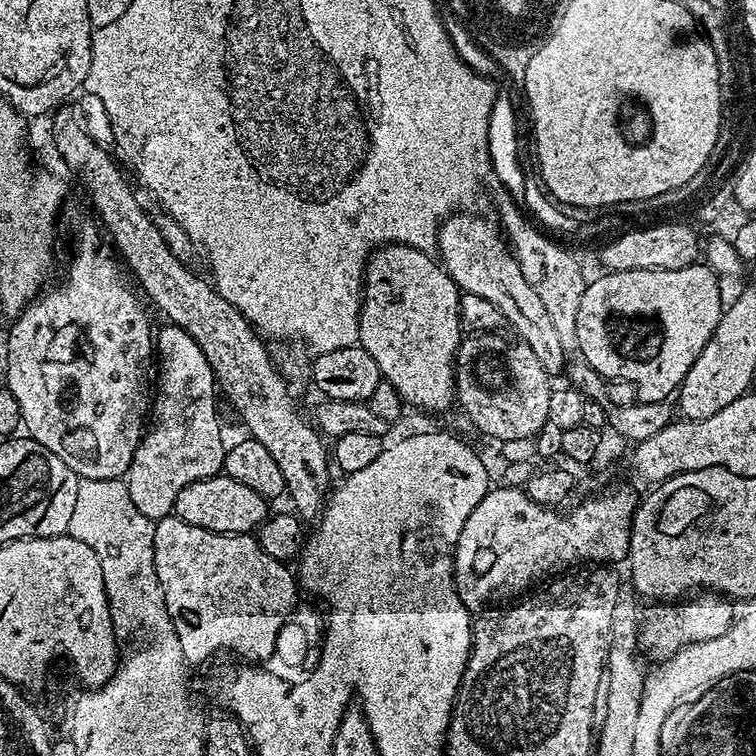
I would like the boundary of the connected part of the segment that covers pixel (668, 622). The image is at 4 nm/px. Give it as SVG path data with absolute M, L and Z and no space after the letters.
M711 590L696 594L693 600L681 599L679 602L660 602L643 613L639 621L640 646L645 653L656 662L663 662L672 657L687 644L706 642L710 638L718 638L718 634L726 634L734 619L731 599L725 598Z

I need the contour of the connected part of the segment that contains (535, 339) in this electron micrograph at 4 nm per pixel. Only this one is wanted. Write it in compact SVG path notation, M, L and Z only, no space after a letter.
M459 215L447 217L436 233L436 248L440 252L438 260L444 271L460 287L461 293L478 294L478 298L494 302L510 328L512 324L511 331L524 340L530 350L534 350L538 362L542 362L542 370L546 370L552 378L556 378L559 372L561 375L566 368L562 338L558 338L558 330L554 330L554 322L551 321L542 298L538 298L535 286L526 282L526 274L522 274L516 253L512 251L501 229L480 216Z

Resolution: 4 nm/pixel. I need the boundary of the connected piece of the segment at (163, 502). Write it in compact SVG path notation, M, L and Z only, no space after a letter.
M165 323L165 328L155 333L154 348L158 353L158 368L160 364L160 381L154 384L154 416L156 421L147 425L146 431L140 437L140 445L134 450L134 458L130 462L126 473L126 483L130 490L130 498L142 514L149 516L154 522L172 512L174 502L185 486L190 482L219 476L224 470L224 453L226 443L220 433L220 420L216 417L216 396L218 385L216 375L206 358L202 354L202 346L186 330L176 324Z

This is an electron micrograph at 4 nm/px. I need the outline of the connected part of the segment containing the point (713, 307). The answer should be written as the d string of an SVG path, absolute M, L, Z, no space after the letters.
M697 262L686 266L682 270L626 270L625 272L613 272L611 270L603 273L596 281L589 283L582 294L582 302L578 302L578 320L576 322L576 347L582 359L597 372L598 375L608 380L629 380L636 387L636 399L639 402L658 402L668 400L669 397L679 389L680 383L686 378L690 366L702 354L706 342L714 334L722 315L722 303L720 304L721 277L717 276L707 263Z

